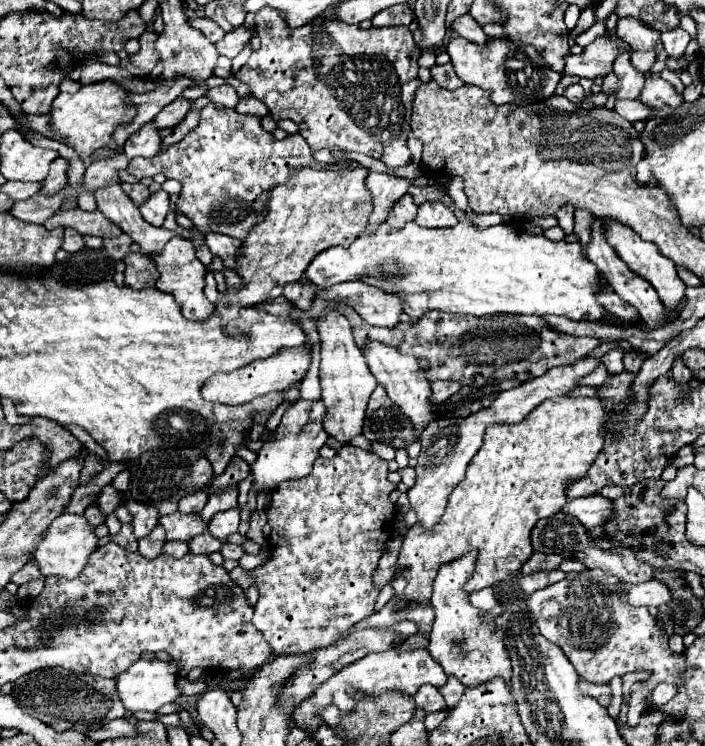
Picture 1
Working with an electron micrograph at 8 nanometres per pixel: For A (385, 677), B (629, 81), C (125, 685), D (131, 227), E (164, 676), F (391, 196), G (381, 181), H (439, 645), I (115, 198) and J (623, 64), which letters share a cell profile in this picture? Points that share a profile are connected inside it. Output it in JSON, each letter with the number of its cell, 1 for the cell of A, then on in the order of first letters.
{"A":1,"B":2,"C":3,"D":4,"E":3,"F":5,"G":5,"H":6,"I":4,"J":2}

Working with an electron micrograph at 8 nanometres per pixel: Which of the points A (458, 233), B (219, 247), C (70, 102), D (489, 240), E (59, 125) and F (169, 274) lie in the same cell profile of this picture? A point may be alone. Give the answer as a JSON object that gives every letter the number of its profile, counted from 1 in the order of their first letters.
{"A":1,"B":2,"C":3,"D":1,"E":3,"F":4}

